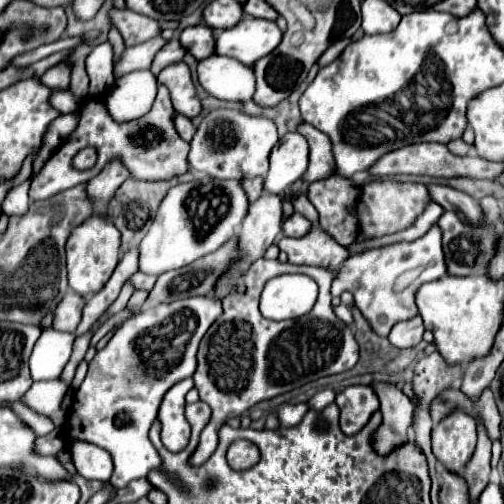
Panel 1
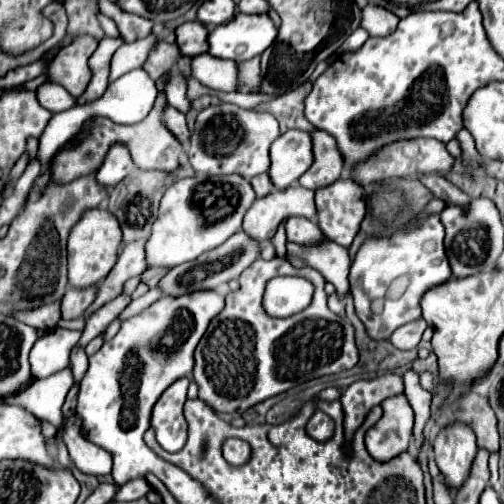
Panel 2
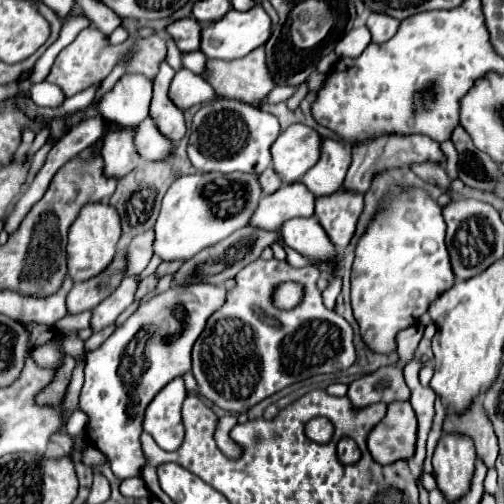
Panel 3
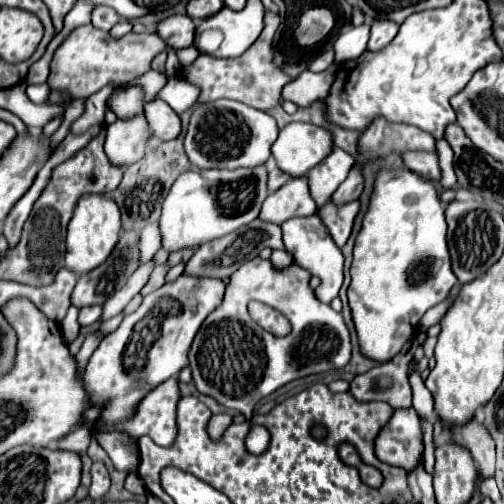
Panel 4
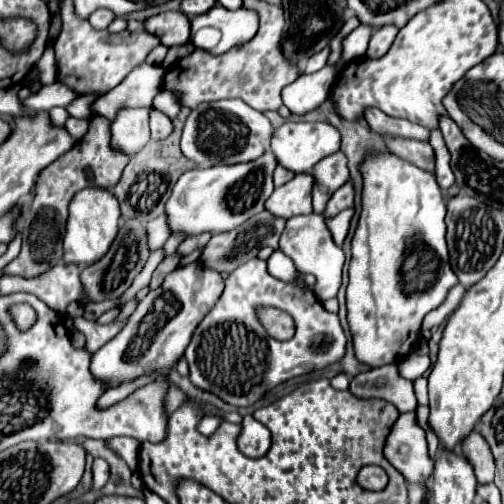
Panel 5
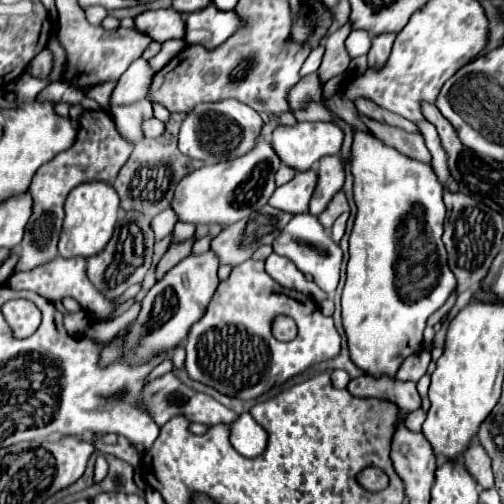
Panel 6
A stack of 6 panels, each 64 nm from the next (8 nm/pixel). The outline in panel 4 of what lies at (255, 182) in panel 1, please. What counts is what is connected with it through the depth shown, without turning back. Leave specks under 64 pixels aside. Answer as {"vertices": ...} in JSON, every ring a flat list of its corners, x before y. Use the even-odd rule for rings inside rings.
{"vertices":[[278,166,268,168,268,192,276,192,282,184,286,184,290,178,278,170]]}

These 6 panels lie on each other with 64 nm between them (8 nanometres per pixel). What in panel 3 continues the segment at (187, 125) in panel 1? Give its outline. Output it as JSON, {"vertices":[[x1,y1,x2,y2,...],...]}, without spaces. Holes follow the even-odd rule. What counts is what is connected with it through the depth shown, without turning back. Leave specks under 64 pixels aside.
{"vertices":[[162,62,160,72,154,78,154,98,150,104,150,116,154,118,156,126,164,136,168,136,172,142,180,142,186,134,184,112,168,98,168,88,174,74,176,72,166,62]]}

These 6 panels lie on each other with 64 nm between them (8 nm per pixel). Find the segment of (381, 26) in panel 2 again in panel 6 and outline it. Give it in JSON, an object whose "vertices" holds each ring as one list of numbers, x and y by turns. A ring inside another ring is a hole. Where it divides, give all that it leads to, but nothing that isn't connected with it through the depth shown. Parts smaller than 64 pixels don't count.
{"vertices":[[386,32,384,36,372,38,372,48,368,52,368,66,380,68,382,64,385,64,390,55,394,38,396,38,396,34,390,34,390,32]]}

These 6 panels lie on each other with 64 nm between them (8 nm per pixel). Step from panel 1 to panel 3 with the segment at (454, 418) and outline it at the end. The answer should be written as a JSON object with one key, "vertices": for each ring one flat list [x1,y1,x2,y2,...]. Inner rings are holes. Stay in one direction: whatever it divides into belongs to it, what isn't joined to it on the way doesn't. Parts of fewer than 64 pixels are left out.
{"vertices":[[442,434,436,444,432,464,438,488,446,494,450,502,458,500,462,494,468,492,474,474,474,462,476,448,472,448,468,436]]}

